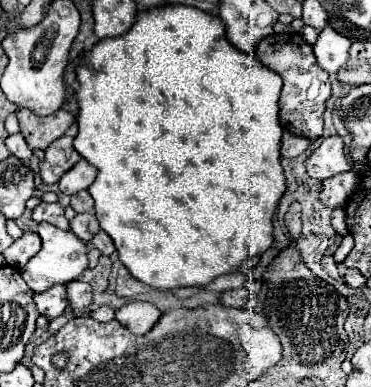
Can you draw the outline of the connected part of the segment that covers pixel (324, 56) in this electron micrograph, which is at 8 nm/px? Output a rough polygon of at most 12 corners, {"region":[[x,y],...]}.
{"region":[[330,24],[318,34],[314,56],[328,74],[346,64],[350,40]]}

